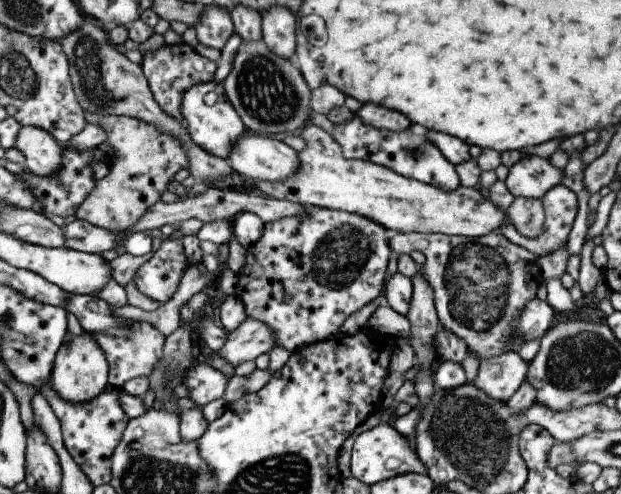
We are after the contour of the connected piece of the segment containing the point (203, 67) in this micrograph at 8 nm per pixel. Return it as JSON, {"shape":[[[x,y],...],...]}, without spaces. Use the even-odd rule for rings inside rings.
{"shape":[[[184,42],[173,45],[165,44],[155,52],[141,53],[143,57],[140,66],[142,67],[144,76],[147,78],[154,100],[168,116],[175,118],[182,125],[185,125],[186,119],[181,113],[180,98],[192,87],[214,81],[217,62],[201,56],[195,51],[195,48],[190,47]]]}

